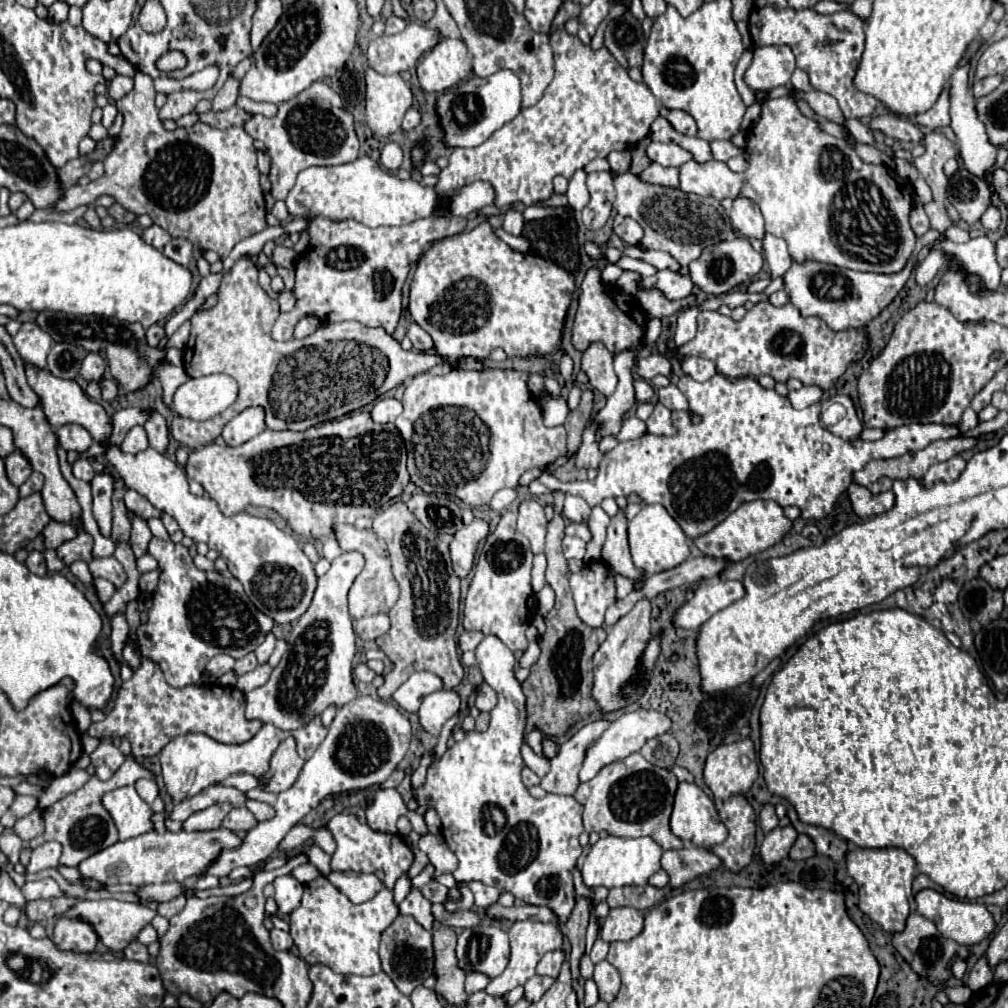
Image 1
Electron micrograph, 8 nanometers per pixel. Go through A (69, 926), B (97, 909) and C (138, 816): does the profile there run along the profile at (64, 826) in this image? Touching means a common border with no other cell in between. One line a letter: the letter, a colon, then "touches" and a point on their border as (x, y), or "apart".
A: apart
B: apart
C: touches (108, 811)

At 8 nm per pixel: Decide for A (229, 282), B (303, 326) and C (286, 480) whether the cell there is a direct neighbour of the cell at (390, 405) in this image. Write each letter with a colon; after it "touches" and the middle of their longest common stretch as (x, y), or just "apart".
A: touches (378, 398)
B: apart
C: touches (376, 421)

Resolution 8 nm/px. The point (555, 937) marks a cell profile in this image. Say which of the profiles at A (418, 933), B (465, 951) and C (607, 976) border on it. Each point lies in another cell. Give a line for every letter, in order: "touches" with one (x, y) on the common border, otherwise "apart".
A: apart
B: touches (508, 957)
C: apart

